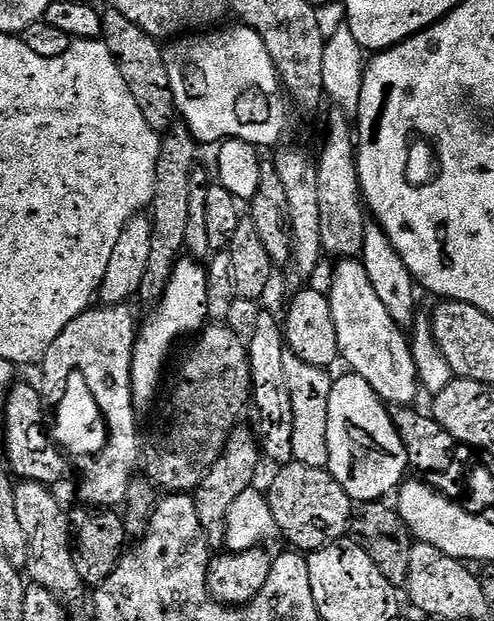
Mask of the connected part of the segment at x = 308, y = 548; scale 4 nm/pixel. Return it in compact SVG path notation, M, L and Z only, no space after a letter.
M295 462L283 465L277 472L280 473L273 478L272 485L266 488L268 505L277 529L282 536L284 532L293 549L307 554L349 535L354 524L354 501L338 486L331 472Z

